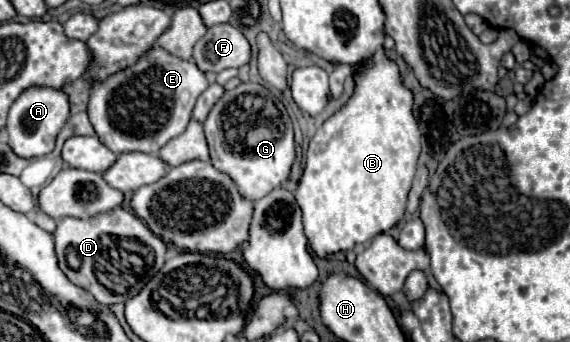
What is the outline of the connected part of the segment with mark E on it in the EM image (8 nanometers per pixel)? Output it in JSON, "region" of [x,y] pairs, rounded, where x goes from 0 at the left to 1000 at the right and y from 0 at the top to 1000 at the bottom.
{"region":[[[268,135],[233,193],[163,240],[153,333],[174,409],[202,450],[275,450],[300,404],[328,374],[342,292],[363,251],[360,211],[339,175],[311,170],[282,135]]]}

